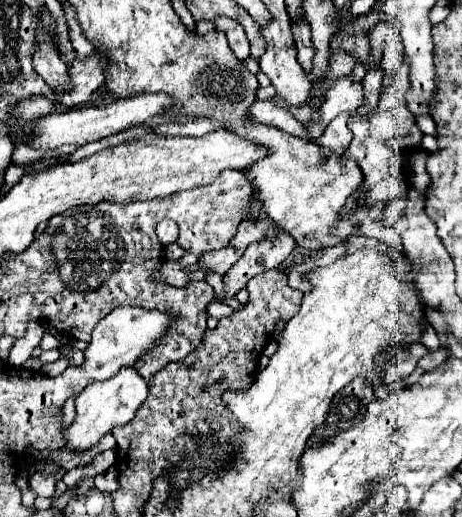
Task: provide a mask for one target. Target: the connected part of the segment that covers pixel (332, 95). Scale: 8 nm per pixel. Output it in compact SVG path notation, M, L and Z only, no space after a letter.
M352 76L338 78L330 86L326 100L322 104L322 120L318 124L308 122L306 124L308 132L312 134L312 138L318 138L326 128L326 120L332 120L332 118L336 118L338 114L344 114L344 112L352 112L352 110L360 108L362 102L364 102L362 82L352 80Z

